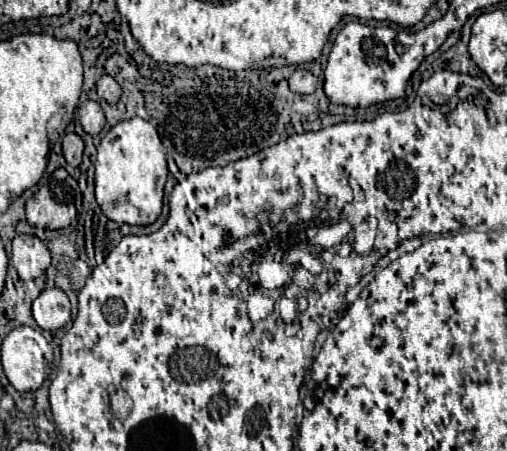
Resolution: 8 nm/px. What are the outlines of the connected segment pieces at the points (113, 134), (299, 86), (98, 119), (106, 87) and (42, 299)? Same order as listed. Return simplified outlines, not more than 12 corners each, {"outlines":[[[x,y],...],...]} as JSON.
{"outlines":[[[144,118],[102,138],[95,198],[114,222],[152,224],[166,150]],[[306,68],[290,76],[290,90],[312,94],[318,78]],[[98,102],[80,106],[78,116],[84,132],[100,134],[106,118]],[[112,76],[98,80],[98,96],[116,104],[122,88]],[[46,288],[32,302],[42,330],[70,322],[70,300],[60,288]]]}

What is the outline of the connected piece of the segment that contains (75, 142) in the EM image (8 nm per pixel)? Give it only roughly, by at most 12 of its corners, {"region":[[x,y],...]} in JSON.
{"region":[[66,134],[62,154],[70,166],[82,162],[84,142],[78,134]]}

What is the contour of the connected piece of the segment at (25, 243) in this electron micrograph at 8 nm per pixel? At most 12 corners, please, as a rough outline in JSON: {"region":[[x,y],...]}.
{"region":[[38,236],[12,240],[12,266],[34,280],[50,266],[50,252]]}

